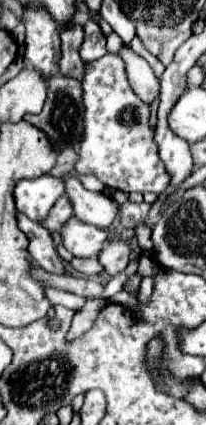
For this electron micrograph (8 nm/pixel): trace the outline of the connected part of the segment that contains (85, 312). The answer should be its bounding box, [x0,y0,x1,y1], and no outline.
[66,299,106,341]

